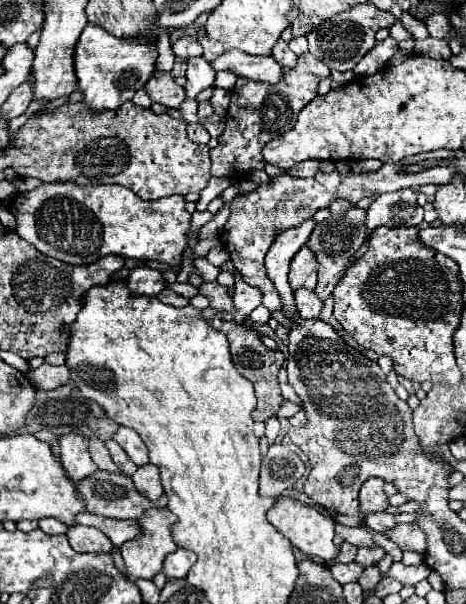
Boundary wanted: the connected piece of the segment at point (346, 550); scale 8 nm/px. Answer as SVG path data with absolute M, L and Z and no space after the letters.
M342 542L342 546L340 546L340 554L338 554L336 560L332 560L330 564L334 564L334 562L352 562L354 556L356 556L356 550L358 550L358 548L354 548L352 544Z

